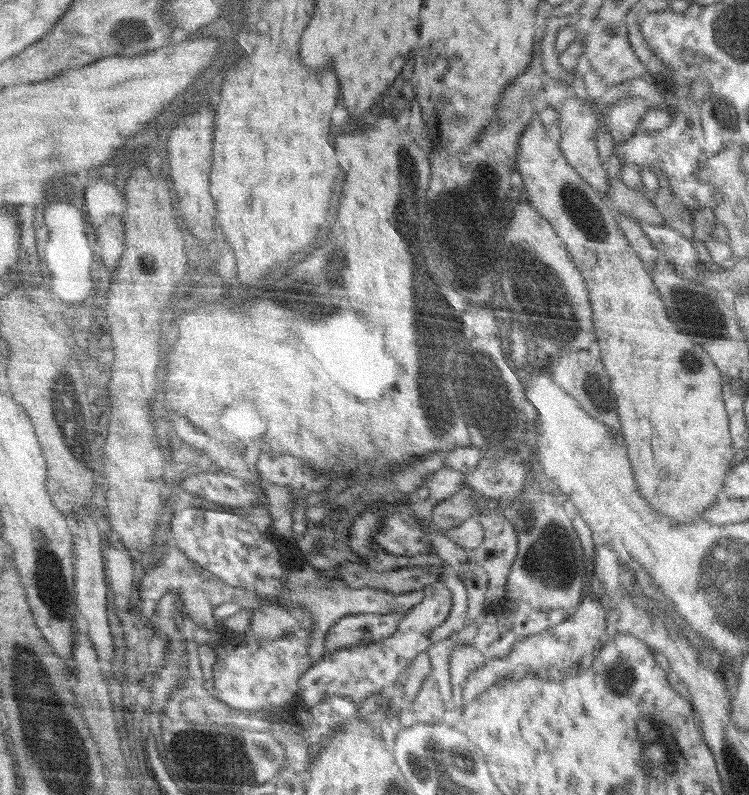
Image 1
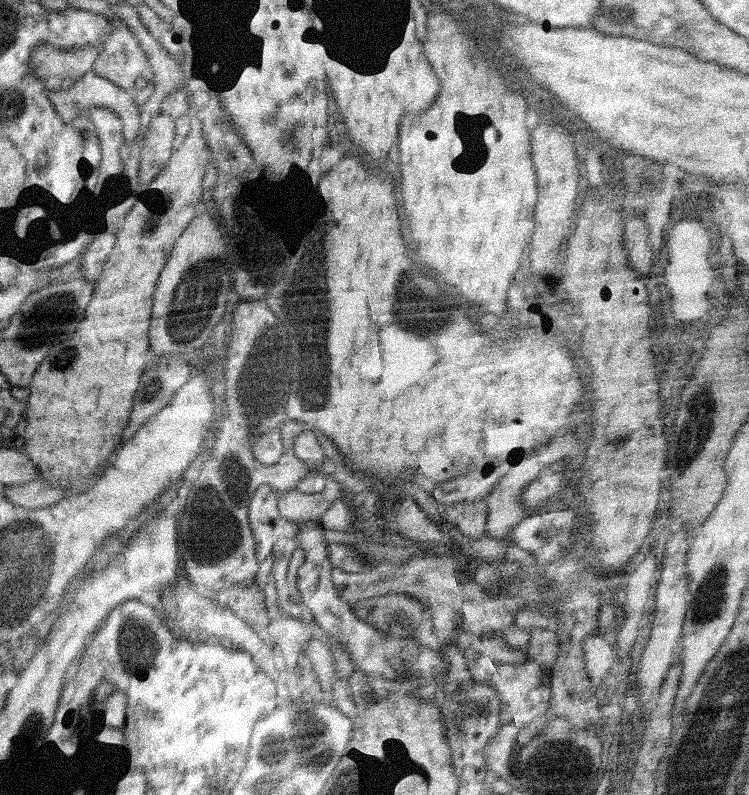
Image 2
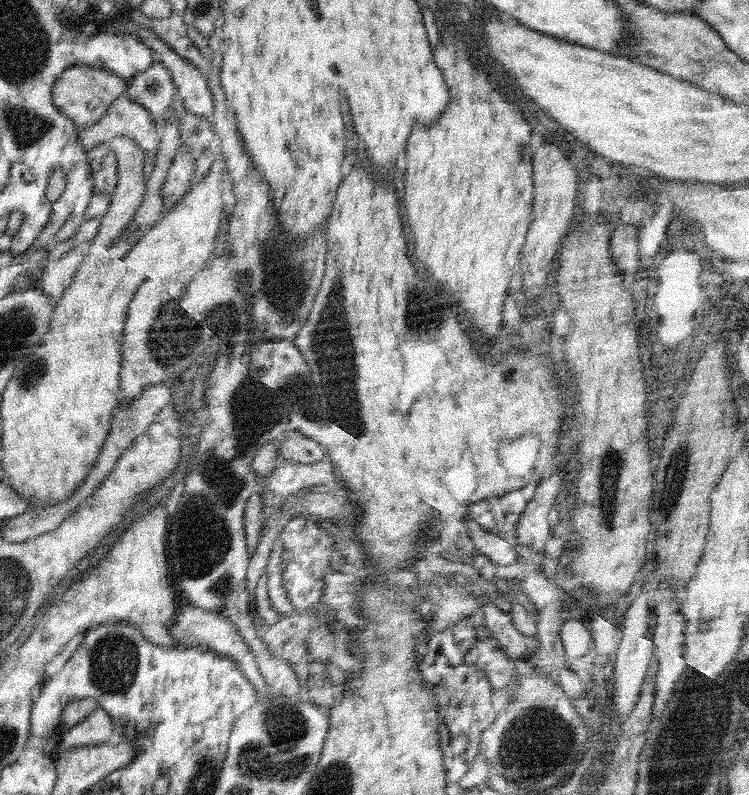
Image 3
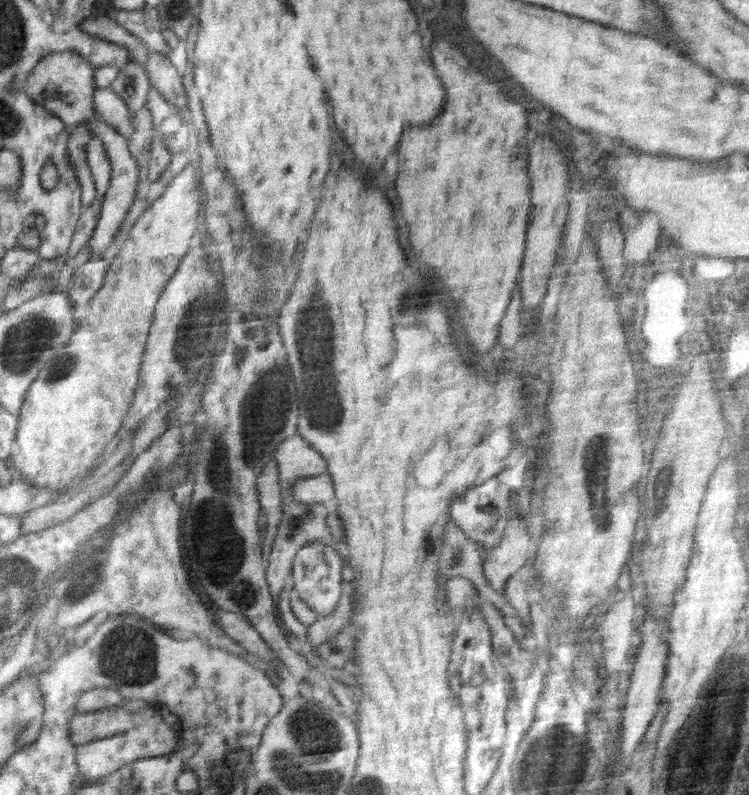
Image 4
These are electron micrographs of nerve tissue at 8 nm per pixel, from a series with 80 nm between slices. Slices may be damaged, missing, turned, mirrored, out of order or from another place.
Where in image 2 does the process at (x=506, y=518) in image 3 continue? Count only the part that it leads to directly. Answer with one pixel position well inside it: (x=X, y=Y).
(x=473, y=487)

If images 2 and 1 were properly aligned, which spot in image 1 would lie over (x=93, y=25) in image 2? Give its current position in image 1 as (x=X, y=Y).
(x=637, y=26)

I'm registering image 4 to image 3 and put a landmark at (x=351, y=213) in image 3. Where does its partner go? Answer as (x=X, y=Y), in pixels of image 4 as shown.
(x=336, y=195)

